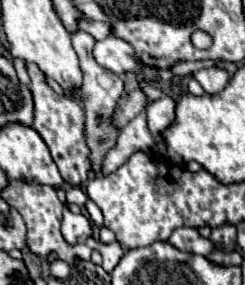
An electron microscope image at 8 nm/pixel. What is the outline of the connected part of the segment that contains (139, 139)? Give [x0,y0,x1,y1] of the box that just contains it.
[101,110,155,174]

